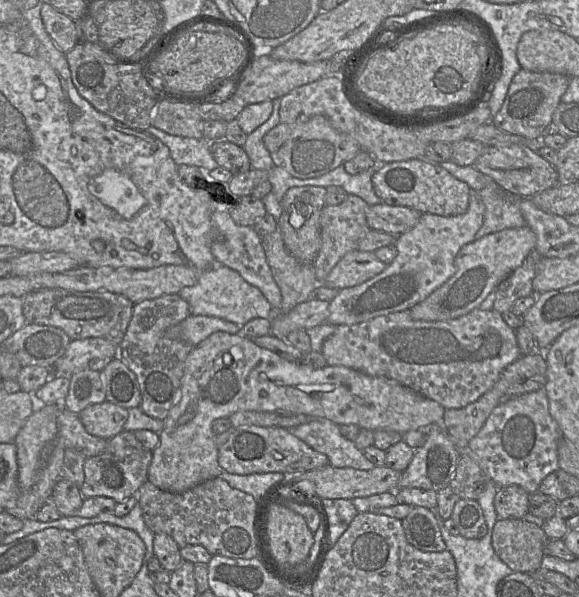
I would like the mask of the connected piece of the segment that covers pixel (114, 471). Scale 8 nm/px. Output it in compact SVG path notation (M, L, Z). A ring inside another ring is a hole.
M122 431L107 440L107 446L100 455L85 459L85 479L80 492L84 498L107 497L117 503L136 497L140 487L148 481L151 460L152 451L144 447L133 432Z

